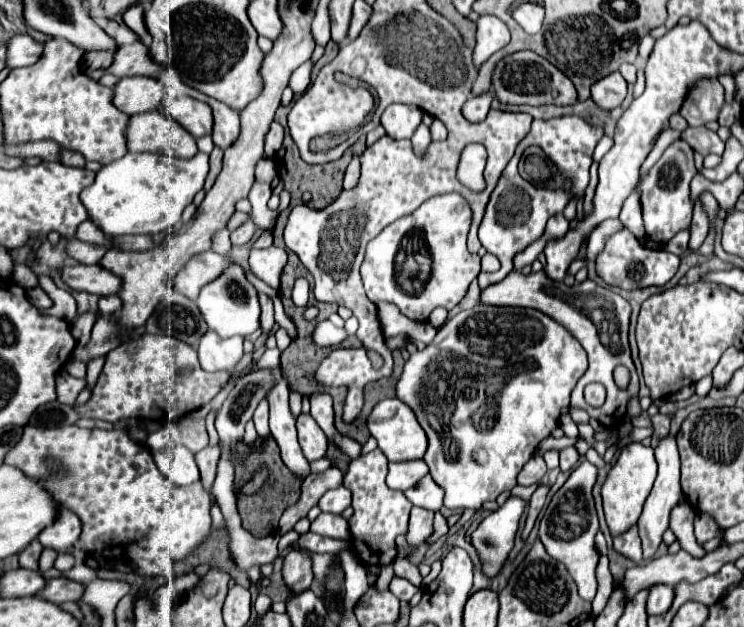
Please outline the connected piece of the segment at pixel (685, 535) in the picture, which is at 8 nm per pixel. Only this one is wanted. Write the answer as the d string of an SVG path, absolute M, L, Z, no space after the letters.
M679 504L671 512L671 524L669 524L669 528L673 530L673 534L677 536L677 540L681 542L681 546L691 556L703 558L705 550L693 540L693 518L695 518L695 510L689 504Z

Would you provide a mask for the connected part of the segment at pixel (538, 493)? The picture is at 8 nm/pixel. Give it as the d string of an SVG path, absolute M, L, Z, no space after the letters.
M539 486L539 488L533 492L533 496L531 496L531 500L529 500L527 522L525 522L525 528L523 528L523 534L521 534L523 540L527 540L527 536L529 536L531 528L533 528L533 524L535 524L535 518L537 518L537 514L541 512L541 508L543 508L543 504L545 504L547 492L549 492L549 486Z

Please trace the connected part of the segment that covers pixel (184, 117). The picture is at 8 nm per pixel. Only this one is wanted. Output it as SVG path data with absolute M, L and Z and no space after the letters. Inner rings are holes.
M183 96L163 108L163 114L177 120L195 138L211 136L213 132L213 110L209 104L199 102L191 96Z

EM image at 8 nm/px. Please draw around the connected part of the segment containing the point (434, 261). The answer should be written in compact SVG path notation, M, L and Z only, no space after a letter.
M457 192L433 196L413 214L395 220L367 244L361 278L369 300L395 304L401 314L415 322L427 320L437 306L455 308L481 270L481 258L467 250L469 224L469 204Z

